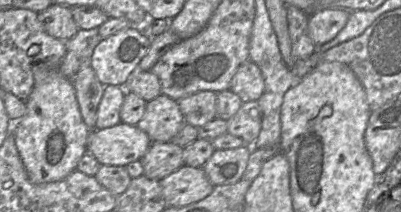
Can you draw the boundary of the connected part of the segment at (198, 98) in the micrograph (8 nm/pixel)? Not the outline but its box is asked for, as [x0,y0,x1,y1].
[177,91,217,127]

